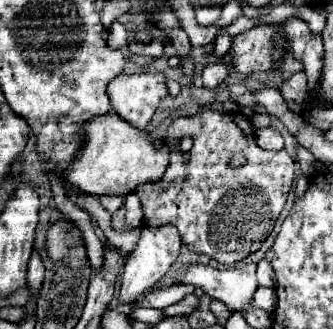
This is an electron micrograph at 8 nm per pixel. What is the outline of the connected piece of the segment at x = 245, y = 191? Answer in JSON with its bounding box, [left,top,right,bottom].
[135,108,295,264]

